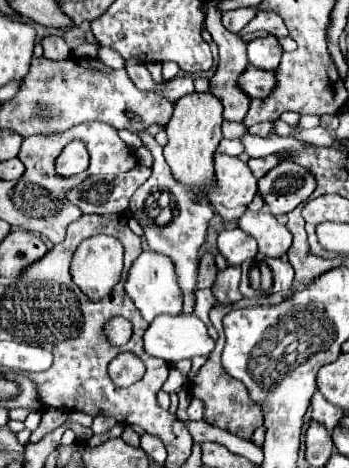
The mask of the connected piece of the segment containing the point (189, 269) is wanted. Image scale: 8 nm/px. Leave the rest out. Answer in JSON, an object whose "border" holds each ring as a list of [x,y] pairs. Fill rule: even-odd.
{"border":[[[138,132],[144,146],[150,148],[154,156],[154,166],[150,178],[134,192],[130,198],[130,212],[138,220],[138,224],[144,228],[144,238],[150,246],[150,250],[168,256],[174,262],[176,276],[178,276],[178,286],[184,296],[184,310],[182,314],[192,314],[194,312],[194,290],[196,290],[196,276],[198,276],[198,250],[206,240],[210,220],[214,216],[208,200],[204,198],[202,192],[194,192],[190,186],[178,182],[170,166],[166,164],[162,156],[162,148],[156,144],[154,136],[148,136],[146,132]]]}

